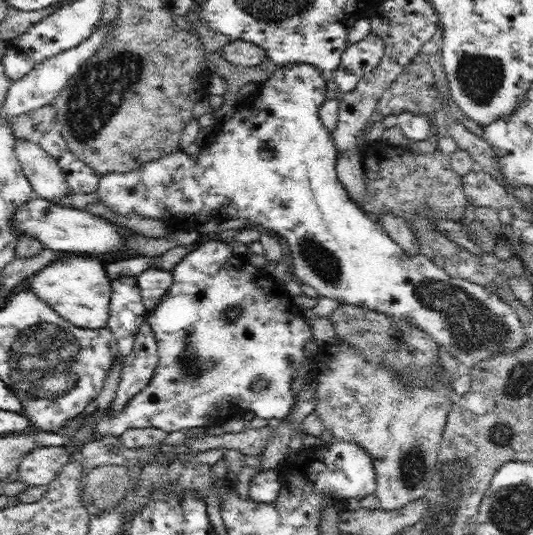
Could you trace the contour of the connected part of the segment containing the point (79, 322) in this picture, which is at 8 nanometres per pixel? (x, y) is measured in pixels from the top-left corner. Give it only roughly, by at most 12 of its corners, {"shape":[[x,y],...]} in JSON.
{"shape":[[75,253],[30,288],[64,320],[105,327],[112,280],[100,256]]}

